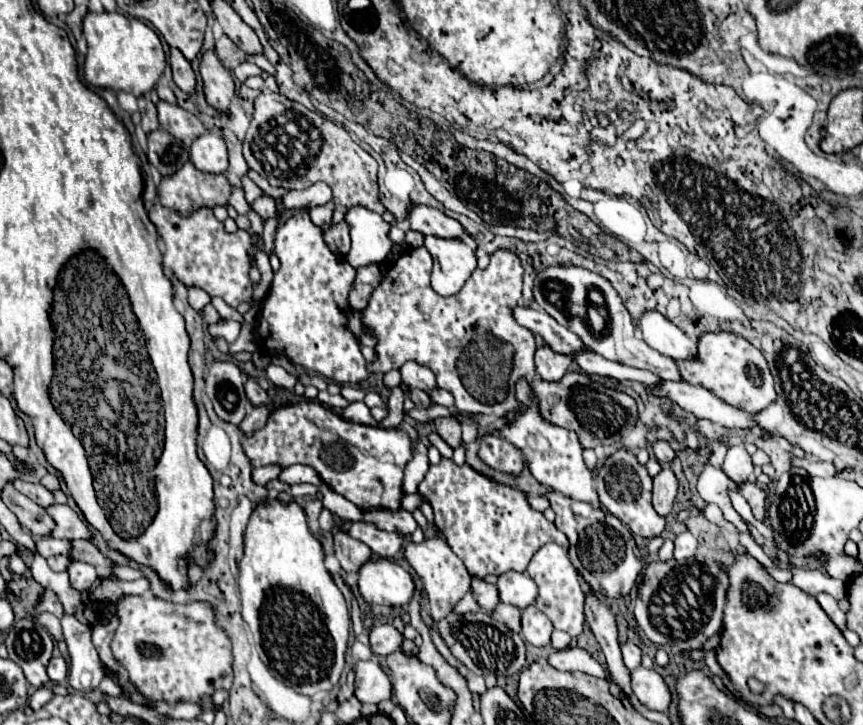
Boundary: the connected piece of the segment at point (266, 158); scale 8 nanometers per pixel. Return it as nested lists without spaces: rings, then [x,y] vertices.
[[[260,93],[254,101],[254,117],[244,137],[242,153],[248,167],[266,177],[272,187],[306,189],[316,181],[324,181],[332,187],[336,205],[362,205],[380,215],[386,211],[378,197],[378,163],[374,157],[366,153],[340,123],[280,93]]]

